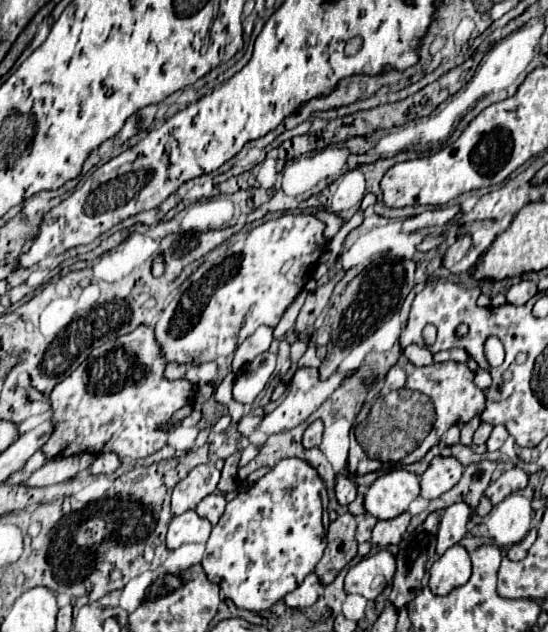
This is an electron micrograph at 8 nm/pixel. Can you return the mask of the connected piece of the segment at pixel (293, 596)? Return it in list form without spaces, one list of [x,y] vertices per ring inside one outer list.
[[[310,573],[298,589],[294,589],[284,597],[284,603],[288,607],[310,607],[320,597],[320,591],[322,591],[322,583],[318,581],[318,575]]]

